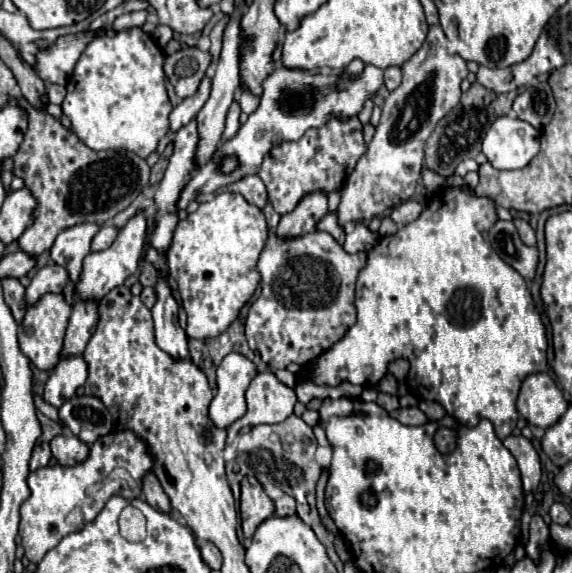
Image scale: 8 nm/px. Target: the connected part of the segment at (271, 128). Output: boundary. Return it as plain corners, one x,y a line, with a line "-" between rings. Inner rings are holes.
276,65
276,69
264,79
264,93
260,99
260,107
248,117
248,121
240,127
240,131
228,139
214,157
196,169
192,179
184,185
180,191
180,197
176,201
176,209
182,211
188,207
188,203
196,197
196,193
216,193
220,187
230,185
232,181
238,181
246,175
258,173
262,159
270,153
270,147
278,141
298,141
308,129
324,125
330,117
348,119
354,117
364,101
378,91
378,87
384,83
382,69
374,65
366,65
362,75
358,79
340,79
338,75
324,75
324,73
306,73
300,69
288,69
284,65
-
224,157
236,157
238,167
232,173
222,173
220,163

